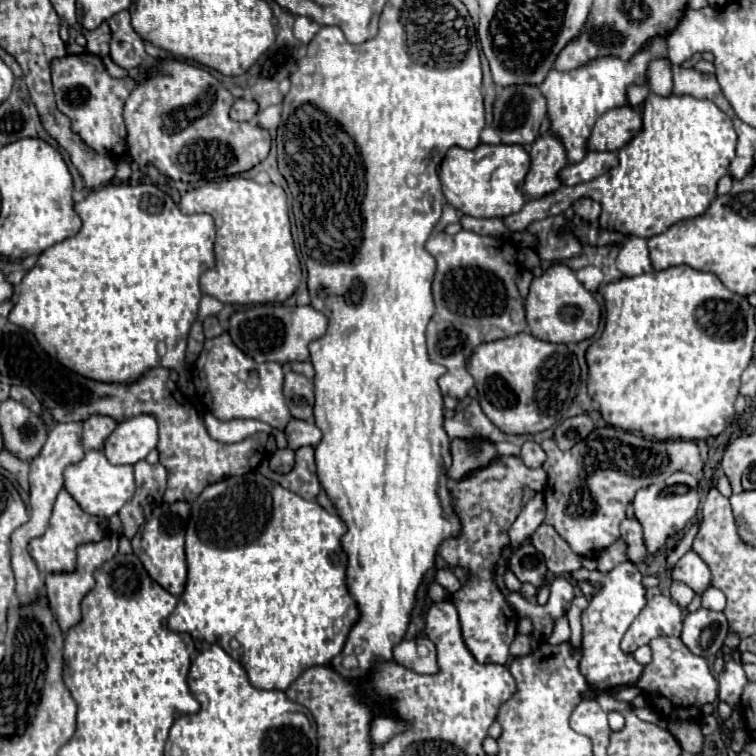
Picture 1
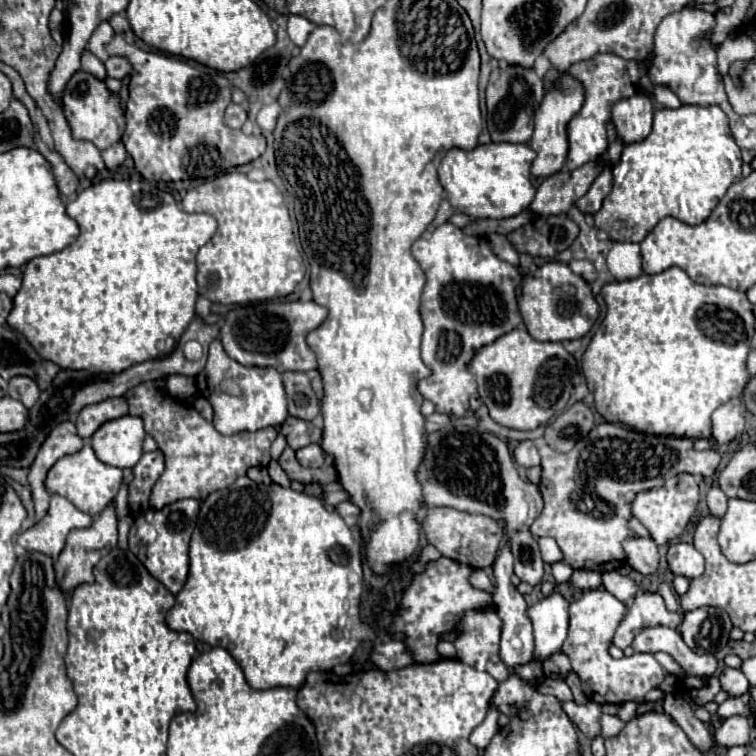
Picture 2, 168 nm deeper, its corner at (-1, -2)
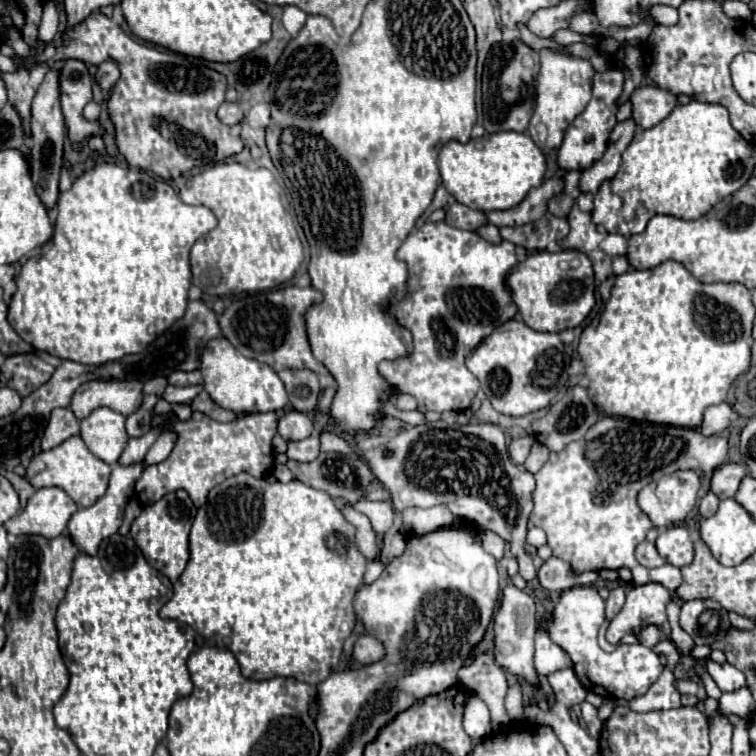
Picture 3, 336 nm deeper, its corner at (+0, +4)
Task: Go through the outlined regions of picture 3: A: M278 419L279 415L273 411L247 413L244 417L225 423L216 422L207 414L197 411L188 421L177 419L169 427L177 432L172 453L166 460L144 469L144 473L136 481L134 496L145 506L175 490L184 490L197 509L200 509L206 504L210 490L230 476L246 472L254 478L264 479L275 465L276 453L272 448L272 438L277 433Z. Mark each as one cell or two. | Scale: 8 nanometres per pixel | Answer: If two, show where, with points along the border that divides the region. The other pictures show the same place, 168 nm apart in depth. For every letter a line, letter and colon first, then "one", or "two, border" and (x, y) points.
A: one

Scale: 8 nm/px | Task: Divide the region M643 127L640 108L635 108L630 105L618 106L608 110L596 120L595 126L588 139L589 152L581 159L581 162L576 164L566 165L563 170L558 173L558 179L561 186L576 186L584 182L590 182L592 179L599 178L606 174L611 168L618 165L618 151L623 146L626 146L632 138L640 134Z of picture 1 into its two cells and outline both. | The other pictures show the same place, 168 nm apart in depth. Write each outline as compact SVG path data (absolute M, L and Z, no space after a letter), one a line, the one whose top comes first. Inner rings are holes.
M630 105L608 110L596 120L588 139L588 149L597 151L620 151L643 127L640 108Z
M589 150L581 162L568 164L560 170L558 179L561 186L576 186L576 184L599 178L611 168L615 168L618 162L618 151Z

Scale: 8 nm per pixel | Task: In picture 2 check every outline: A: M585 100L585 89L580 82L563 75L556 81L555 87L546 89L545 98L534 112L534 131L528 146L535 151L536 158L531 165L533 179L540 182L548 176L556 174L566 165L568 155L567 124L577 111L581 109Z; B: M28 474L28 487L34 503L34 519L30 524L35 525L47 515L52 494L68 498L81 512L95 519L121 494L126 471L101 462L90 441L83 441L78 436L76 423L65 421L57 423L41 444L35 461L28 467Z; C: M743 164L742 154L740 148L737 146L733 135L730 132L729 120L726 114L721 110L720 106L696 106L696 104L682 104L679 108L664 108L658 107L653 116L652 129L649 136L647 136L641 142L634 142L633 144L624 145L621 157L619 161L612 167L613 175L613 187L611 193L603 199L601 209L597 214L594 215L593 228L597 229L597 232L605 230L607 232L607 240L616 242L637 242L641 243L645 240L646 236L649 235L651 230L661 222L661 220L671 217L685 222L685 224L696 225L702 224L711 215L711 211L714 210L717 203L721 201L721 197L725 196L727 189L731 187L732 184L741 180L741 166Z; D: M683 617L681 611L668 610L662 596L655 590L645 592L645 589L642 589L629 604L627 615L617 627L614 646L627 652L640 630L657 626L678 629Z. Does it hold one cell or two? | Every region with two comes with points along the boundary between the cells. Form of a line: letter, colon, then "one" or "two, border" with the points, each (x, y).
A: one
B: two, border (84, 441), (75, 453), (63, 455), (48, 470), (45, 484), (52, 493)
C: one
D: one

